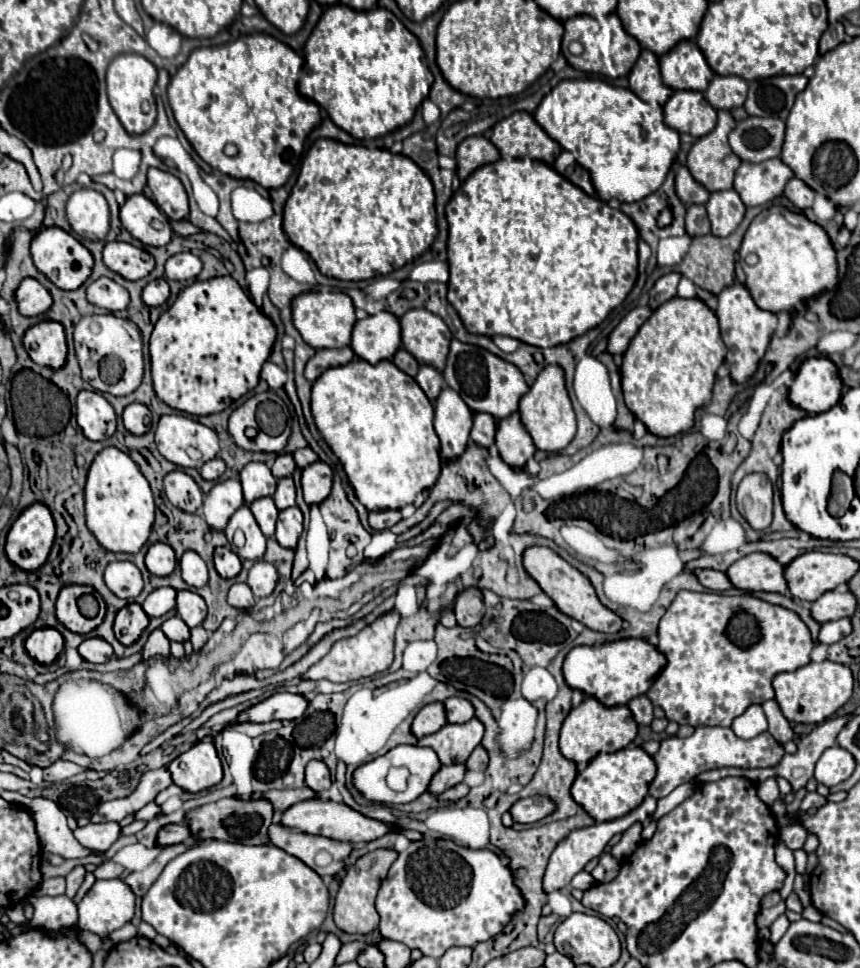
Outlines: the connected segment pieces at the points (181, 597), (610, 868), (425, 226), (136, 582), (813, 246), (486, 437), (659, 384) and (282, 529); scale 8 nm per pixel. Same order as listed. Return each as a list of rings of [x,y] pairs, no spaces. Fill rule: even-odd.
[[[181,590],[177,594],[177,612],[189,628],[195,628],[205,620],[207,606],[199,594],[195,594],[191,590]]]
[[[601,854],[599,856],[599,864],[597,868],[591,872],[591,876],[595,878],[595,882],[609,882],[617,876],[617,872],[621,870],[621,862],[615,860],[611,854]]]
[[[317,140],[301,166],[297,184],[293,186],[287,202],[285,202],[285,212],[283,212],[283,230],[289,238],[289,242],[297,248],[301,248],[303,252],[307,252],[317,268],[321,270],[321,274],[337,278],[337,280],[369,280],[377,274],[385,276],[393,270],[403,268],[405,264],[413,262],[417,256],[421,256],[435,240],[437,236],[437,216],[435,216],[435,194],[433,194],[433,184],[429,180],[429,176],[425,176],[425,172],[421,172],[421,168],[417,168],[417,164],[413,164],[413,160],[409,160],[403,154],[391,154],[389,150],[369,150],[369,148],[359,148],[359,146],[349,146],[349,144],[341,144],[337,140]]]
[[[109,562],[105,584],[119,598],[135,598],[143,590],[143,578],[133,562]]]
[[[771,206],[753,218],[749,230],[745,232],[743,244],[739,248],[739,260],[747,276],[745,286],[751,298],[761,310],[767,310],[773,314],[793,312],[799,302],[805,302],[821,294],[823,290],[833,290],[837,284],[837,260],[835,260],[835,250],[831,246],[827,232],[819,224],[809,222],[803,214],[795,214],[783,206]]]
[[[475,414],[473,418],[473,430],[471,430],[471,440],[483,448],[489,448],[495,444],[495,422],[489,414]]]
[[[673,298],[657,308],[623,354],[621,386],[627,408],[655,436],[669,438],[693,428],[695,412],[711,402],[717,368],[727,348],[713,310],[701,300]]]
[[[291,506],[291,508],[285,508],[279,512],[275,538],[281,546],[295,548],[301,530],[303,530],[303,514],[297,506]]]

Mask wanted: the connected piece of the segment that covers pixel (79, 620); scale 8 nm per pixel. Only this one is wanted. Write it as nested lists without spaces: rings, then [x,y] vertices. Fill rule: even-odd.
[[[69,584],[59,592],[57,598],[57,620],[69,628],[71,632],[77,634],[87,634],[91,630],[95,630],[99,624],[103,622],[106,614],[106,604],[100,594],[91,588],[91,586],[83,586],[83,584]],[[83,594],[93,595],[99,604],[99,612],[93,619],[85,618],[79,608],[77,608],[77,600]]]

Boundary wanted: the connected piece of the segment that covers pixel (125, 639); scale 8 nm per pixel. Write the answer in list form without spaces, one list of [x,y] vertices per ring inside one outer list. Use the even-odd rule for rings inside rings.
[[[131,602],[125,608],[121,608],[115,616],[115,636],[121,644],[129,646],[141,636],[147,624],[149,624],[149,616],[145,616],[139,604]]]

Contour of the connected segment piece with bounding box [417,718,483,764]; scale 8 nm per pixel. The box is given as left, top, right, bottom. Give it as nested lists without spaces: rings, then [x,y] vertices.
[[[471,718],[465,724],[445,724],[435,734],[419,738],[417,746],[429,746],[437,752],[441,764],[461,764],[469,758],[483,736],[483,724]]]

